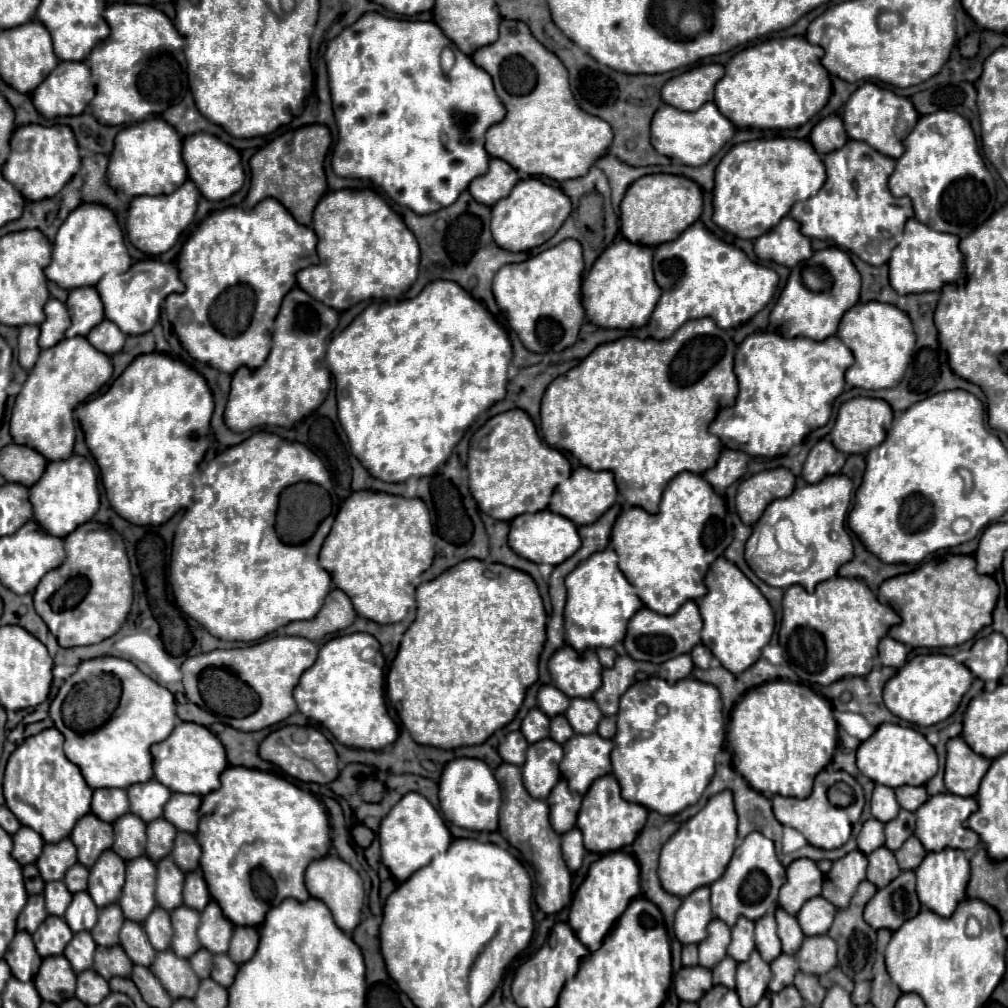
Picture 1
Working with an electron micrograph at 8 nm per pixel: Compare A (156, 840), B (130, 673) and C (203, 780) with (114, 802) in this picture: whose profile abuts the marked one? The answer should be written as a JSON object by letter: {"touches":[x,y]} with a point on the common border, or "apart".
{"A":"apart","B":{"touches":[109,787]},"C":"apart"}

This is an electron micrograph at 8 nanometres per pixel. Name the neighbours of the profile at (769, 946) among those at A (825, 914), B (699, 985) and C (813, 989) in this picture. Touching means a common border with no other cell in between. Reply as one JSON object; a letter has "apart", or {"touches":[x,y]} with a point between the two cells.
{"A":"apart","B":"apart","C":"apart"}

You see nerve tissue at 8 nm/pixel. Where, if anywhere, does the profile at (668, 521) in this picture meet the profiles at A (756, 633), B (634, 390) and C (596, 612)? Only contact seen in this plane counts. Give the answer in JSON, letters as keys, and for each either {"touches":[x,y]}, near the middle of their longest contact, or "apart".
{"A":{"touches":[705,576]},"B":{"touches":[662,493]},"C":{"touches":[625,576]}}

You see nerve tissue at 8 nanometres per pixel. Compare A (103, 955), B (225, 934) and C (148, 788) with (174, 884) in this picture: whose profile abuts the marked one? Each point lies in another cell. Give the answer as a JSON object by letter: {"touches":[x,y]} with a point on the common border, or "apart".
{"A":"apart","B":"apart","C":"apart"}

